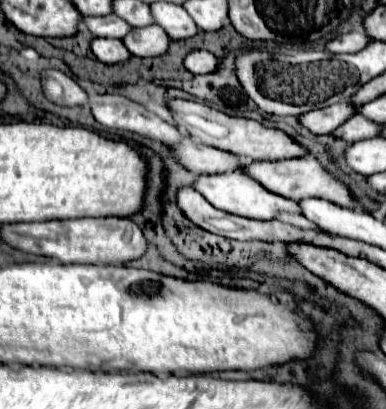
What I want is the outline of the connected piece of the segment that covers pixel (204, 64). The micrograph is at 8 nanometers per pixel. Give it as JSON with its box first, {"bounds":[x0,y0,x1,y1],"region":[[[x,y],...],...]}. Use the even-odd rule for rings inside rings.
{"bounds":[184,51,218,75],"region":[[[192,51],[190,55],[186,55],[184,59],[184,67],[192,73],[192,75],[200,75],[200,73],[212,73],[216,69],[218,59],[214,55],[210,55],[210,51]]]}

